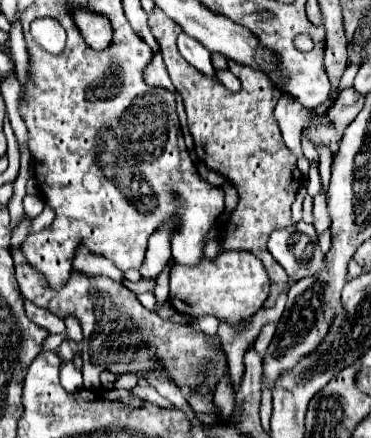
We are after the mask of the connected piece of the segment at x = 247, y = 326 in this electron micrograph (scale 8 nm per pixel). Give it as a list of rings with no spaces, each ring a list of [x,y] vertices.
[[[259,309],[255,315],[249,317],[249,321],[239,321],[239,323],[219,321],[217,337],[221,341],[223,351],[227,353],[227,359],[229,359],[231,387],[235,393],[237,393],[237,385],[241,385],[241,373],[245,371],[243,353],[255,341],[255,337],[259,335],[259,331],[265,323],[273,323],[267,309]]]

